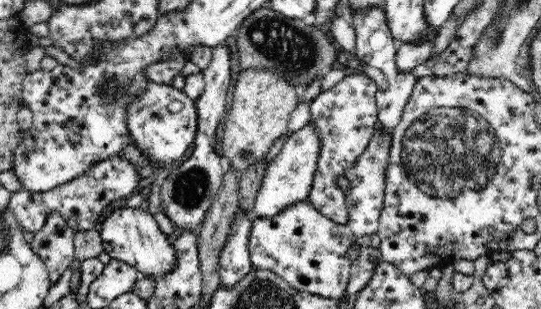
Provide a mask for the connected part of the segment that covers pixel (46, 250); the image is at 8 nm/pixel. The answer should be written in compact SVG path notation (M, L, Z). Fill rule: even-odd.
M50 212L46 215L44 226L38 232L29 235L30 245L34 252L42 257L52 283L59 280L62 272L75 258L75 232L60 212Z

